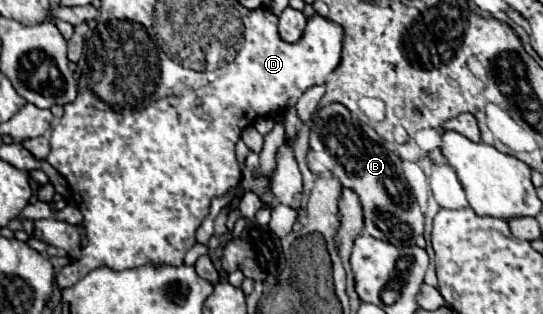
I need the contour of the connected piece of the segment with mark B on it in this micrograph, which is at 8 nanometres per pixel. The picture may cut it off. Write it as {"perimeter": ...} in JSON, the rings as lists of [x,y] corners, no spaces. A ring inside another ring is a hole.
{"perimeter":[[[332,103],[318,113],[318,119],[314,119],[308,165],[318,175],[320,169],[330,171],[346,189],[358,195],[364,215],[364,231],[368,235],[398,247],[414,245],[414,239],[422,235],[424,213],[406,183],[402,159],[370,125],[362,127],[344,105]]]}

